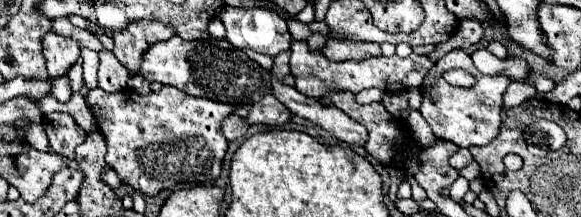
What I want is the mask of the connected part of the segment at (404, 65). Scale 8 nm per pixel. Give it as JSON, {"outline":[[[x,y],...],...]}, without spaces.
{"outline":[[[293,41],[291,49],[291,75],[295,77],[295,89],[303,93],[309,99],[321,99],[327,93],[359,93],[369,87],[377,87],[387,93],[399,93],[407,91],[411,87],[419,87],[433,67],[427,55],[415,55],[411,53],[409,57],[401,59],[397,55],[393,57],[375,57],[375,59],[363,59],[363,61],[329,61],[323,57],[321,51],[309,51],[305,41]]]}

